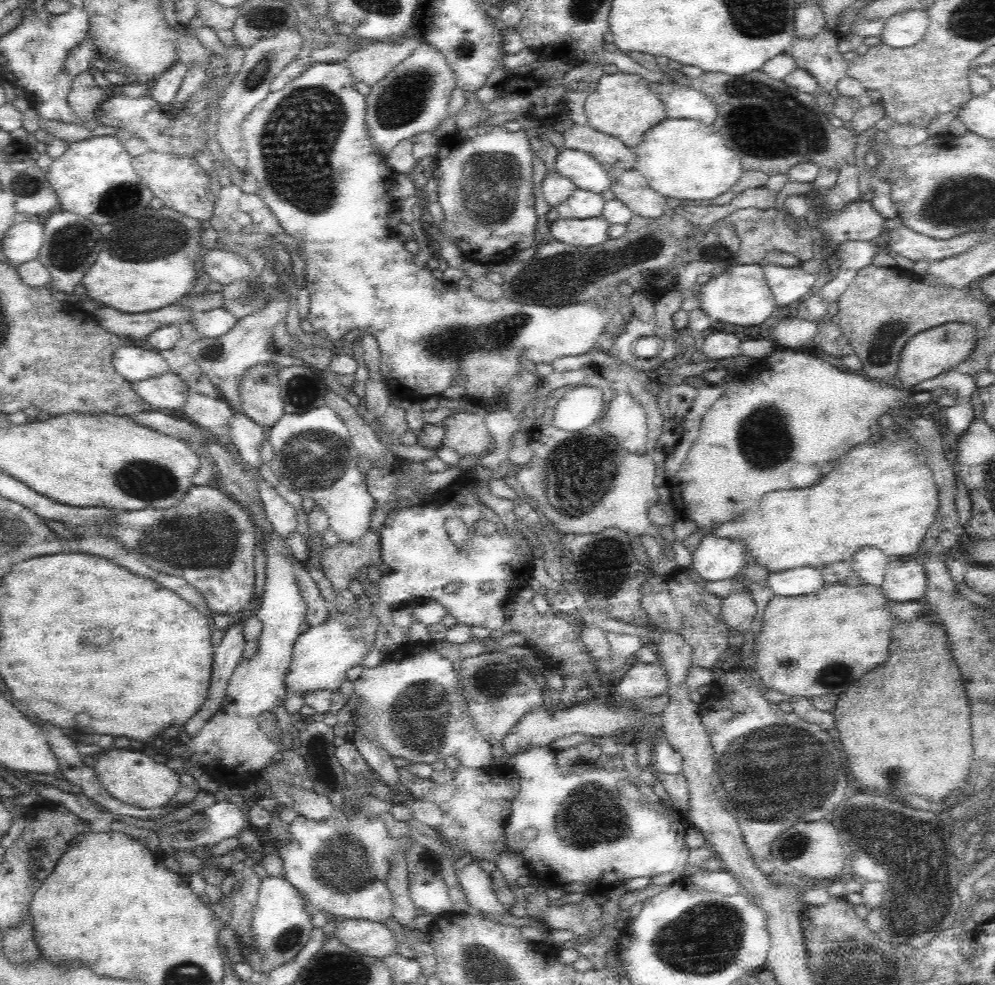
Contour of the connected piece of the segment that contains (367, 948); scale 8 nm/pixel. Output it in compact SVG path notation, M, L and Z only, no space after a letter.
M345 919L335 924L333 936L363 956L383 959L397 951L397 939L384 922Z

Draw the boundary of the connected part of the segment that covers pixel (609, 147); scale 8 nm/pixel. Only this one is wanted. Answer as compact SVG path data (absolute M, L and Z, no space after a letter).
M574 124L563 134L565 147L592 155L600 164L614 166L614 170L630 170L636 167L636 155L618 137L592 129L588 124Z

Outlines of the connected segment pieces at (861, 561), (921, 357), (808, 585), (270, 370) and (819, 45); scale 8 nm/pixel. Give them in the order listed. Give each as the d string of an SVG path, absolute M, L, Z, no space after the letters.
M862 548L850 561L864 585L880 587L890 560L880 549Z
M950 322L929 328L914 335L901 350L897 366L896 383L900 386L916 386L923 380L933 379L943 372L952 370L968 359L979 341L977 326L969 322Z
M798 567L771 572L766 584L774 595L797 596L817 592L824 584L821 569Z
M274 361L250 366L244 372L238 390L242 412L261 427L274 426L285 413L279 393L279 370L273 364Z
M824 29L812 38L793 38L790 48L796 66L816 79L820 95L836 88L838 80L847 75L848 61L838 50L842 37L838 31Z

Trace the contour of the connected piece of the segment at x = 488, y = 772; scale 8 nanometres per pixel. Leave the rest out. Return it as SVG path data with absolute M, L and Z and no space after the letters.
M492 764L490 768L466 768L465 766L458 766L455 770L453 779L447 783L438 784L432 780L426 780L420 776L414 776L407 767L398 768L398 778L400 784L417 798L427 798L433 800L436 805L442 810L442 820L438 828L437 834L454 851L456 856L461 857L465 854L472 854L475 856L474 860L486 859L494 861L502 852L507 850L504 845L505 824L507 823L507 816L511 811L511 804L513 798L519 793L519 774L514 772L512 767L512 774L510 774L509 764L500 764L496 766Z

